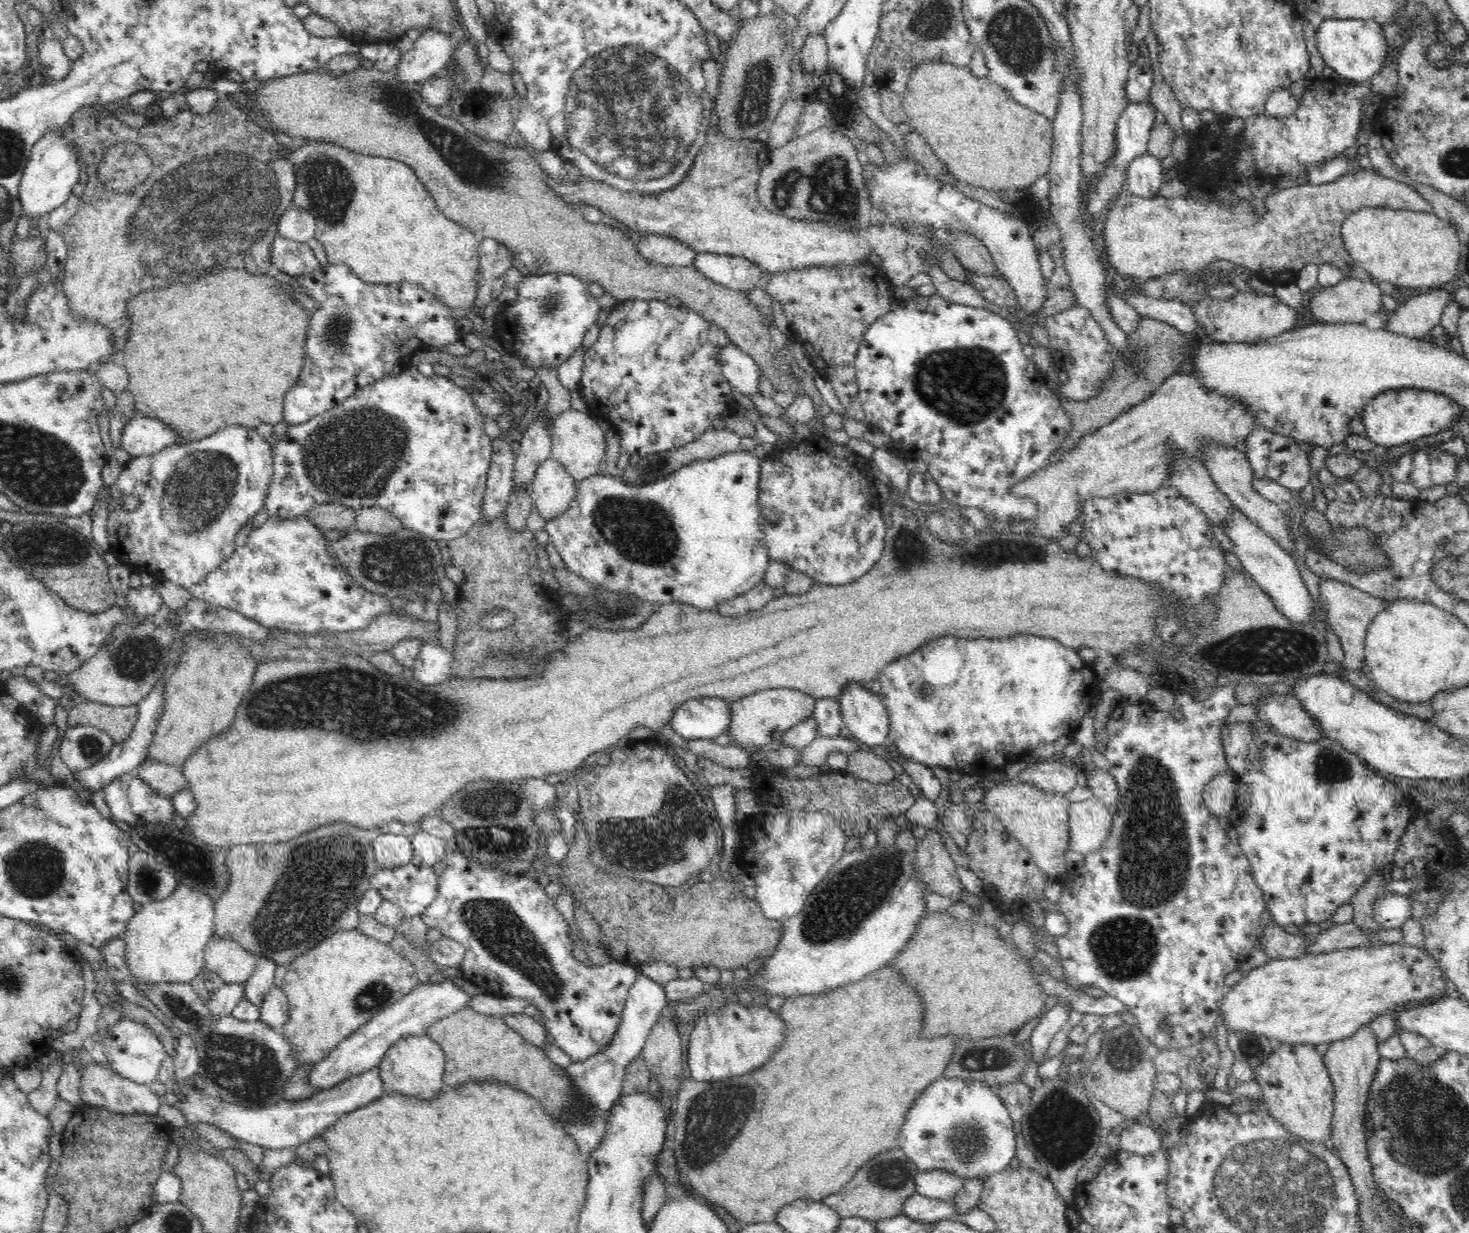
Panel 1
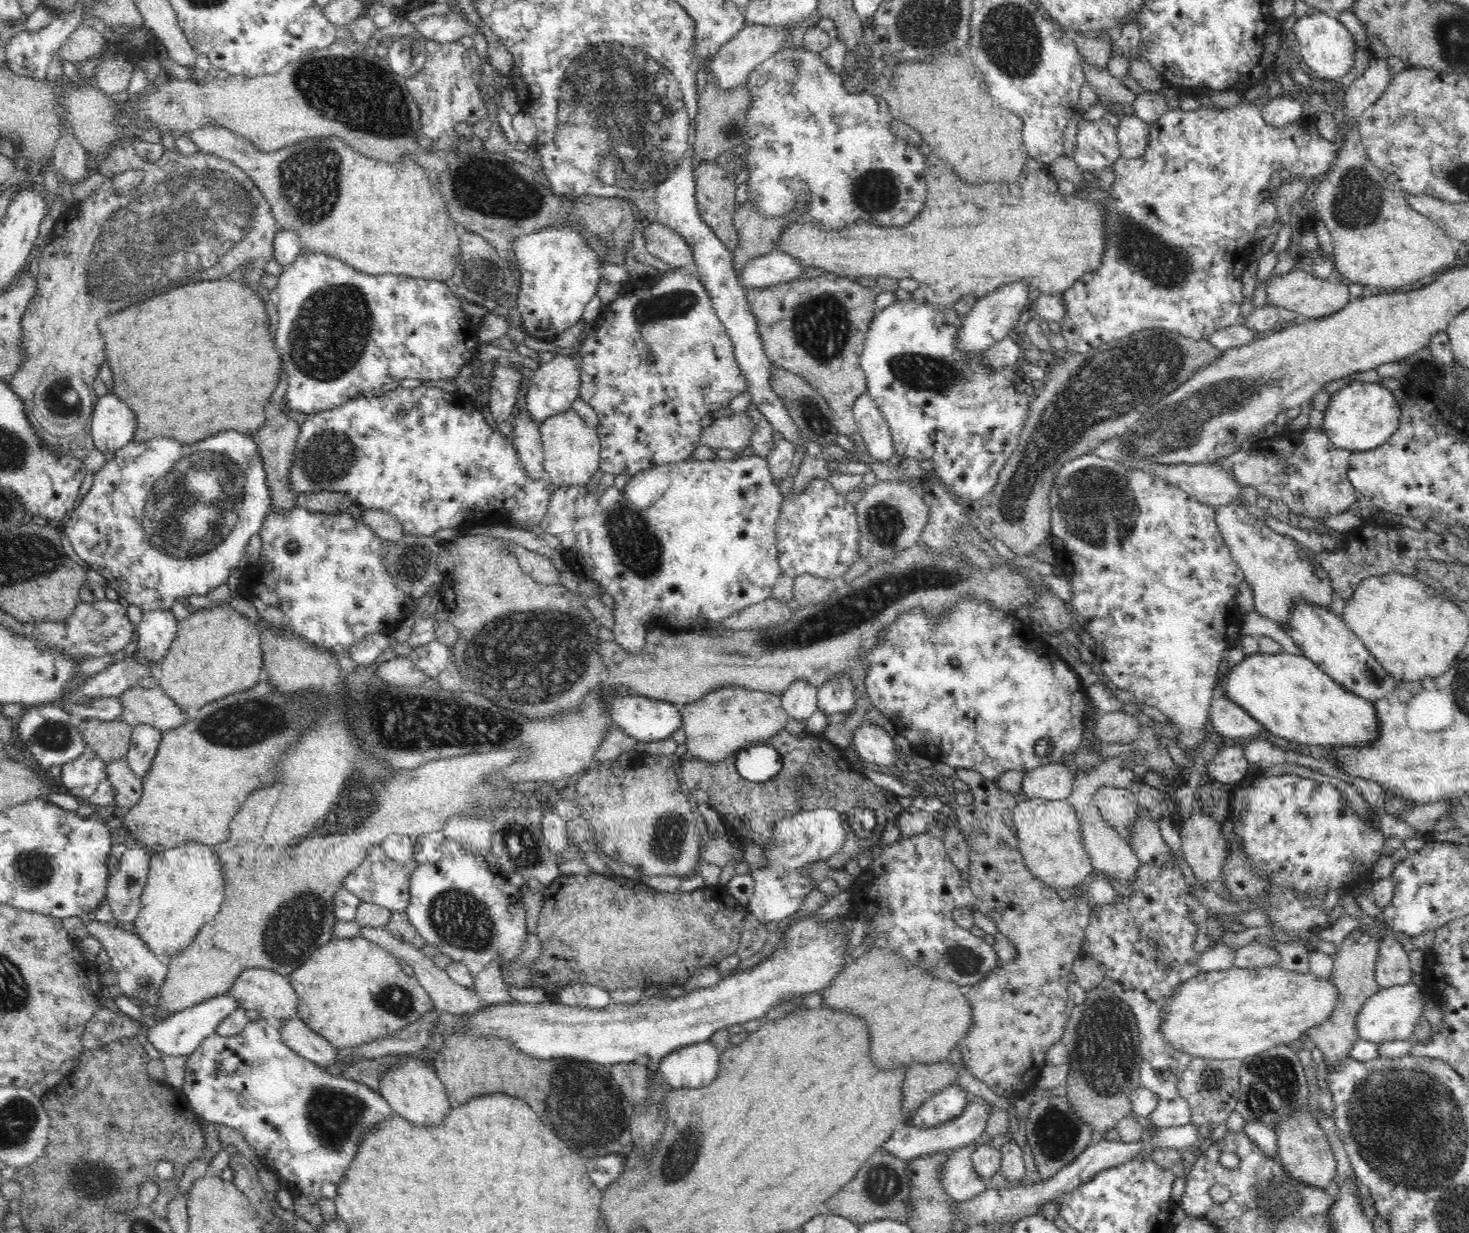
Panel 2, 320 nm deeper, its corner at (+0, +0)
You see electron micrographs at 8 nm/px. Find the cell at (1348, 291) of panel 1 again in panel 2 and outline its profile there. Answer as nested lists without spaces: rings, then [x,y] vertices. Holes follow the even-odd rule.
[[[1296,269],[1282,275],[1269,278],[1266,288],[1267,305],[1278,306],[1292,311],[1301,319],[1319,319],[1335,314],[1344,306],[1350,304],[1352,296],[1348,292],[1348,286],[1343,282],[1334,279],[1321,279],[1313,273],[1306,273],[1304,270]]]

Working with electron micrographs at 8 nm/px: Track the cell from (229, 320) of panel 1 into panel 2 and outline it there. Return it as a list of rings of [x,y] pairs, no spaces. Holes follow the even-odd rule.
[[[222,278],[174,288],[136,306],[112,313],[98,322],[105,340],[106,361],[114,374],[114,394],[126,402],[138,418],[133,442],[156,436],[194,444],[220,430],[252,432],[265,425],[265,408],[280,380],[280,358],[268,334],[269,314],[265,302],[243,283]]]

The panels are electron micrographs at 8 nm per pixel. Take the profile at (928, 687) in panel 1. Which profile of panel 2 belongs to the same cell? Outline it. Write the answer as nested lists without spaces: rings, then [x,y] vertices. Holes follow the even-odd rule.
[[[962,597],[952,608],[945,612],[939,621],[930,616],[924,616],[924,608],[914,607],[910,612],[904,612],[883,630],[883,635],[878,639],[878,644],[870,649],[870,654],[866,658],[868,670],[866,670],[866,693],[870,697],[873,707],[878,709],[884,717],[894,723],[897,734],[905,736],[915,753],[933,762],[943,762],[956,769],[970,769],[979,772],[988,781],[998,781],[1002,774],[1008,771],[1019,770],[1020,772],[1030,772],[1034,768],[1052,763],[1062,762],[1066,754],[1075,751],[1083,740],[1083,730],[1086,728],[1086,708],[1088,695],[1082,687],[1079,676],[1073,669],[1068,667],[1065,661],[1052,649],[1040,636],[1034,632],[1030,624],[1017,618],[1014,614],[1006,614],[990,603],[980,603],[974,597]],[[956,659],[960,664],[953,666],[952,660]],[[1040,739],[1054,740],[1056,748],[1050,756],[1036,756],[1034,744]]]

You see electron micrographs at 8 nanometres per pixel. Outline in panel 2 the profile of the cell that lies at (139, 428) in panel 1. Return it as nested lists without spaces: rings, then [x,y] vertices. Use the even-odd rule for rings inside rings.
[[[110,393],[103,394],[97,398],[91,416],[94,447],[103,453],[126,447],[133,442],[136,424],[134,412],[122,400]]]

